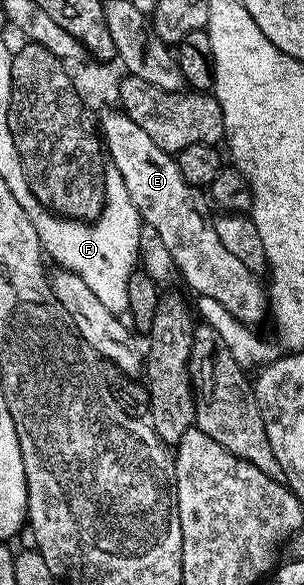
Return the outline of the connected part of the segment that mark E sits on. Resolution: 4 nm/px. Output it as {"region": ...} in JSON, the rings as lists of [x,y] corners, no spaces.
{"region":[[[121,110],[107,111],[107,116],[100,120],[100,135],[108,153],[109,163],[124,178],[124,186],[128,186],[128,194],[132,194],[132,202],[136,202],[136,210],[142,215],[143,224],[151,224],[161,235],[161,240],[168,246],[168,251],[174,259],[177,275],[194,292],[199,292],[199,297],[210,301],[211,305],[228,310],[232,318],[236,318],[242,324],[258,326],[262,319],[268,316],[268,292],[255,273],[244,266],[222,245],[219,236],[214,229],[214,221],[208,215],[206,208],[202,205],[203,193],[184,182],[184,174],[180,174],[180,166],[177,159],[171,153],[160,150],[152,138],[148,138],[145,130],[140,130],[132,118],[128,118]]]}

